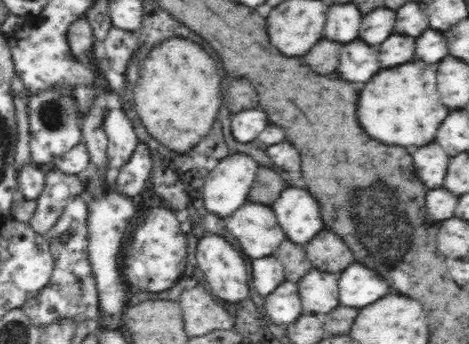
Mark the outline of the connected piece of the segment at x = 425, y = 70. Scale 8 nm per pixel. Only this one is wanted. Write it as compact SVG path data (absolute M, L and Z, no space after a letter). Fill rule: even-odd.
M417 60L375 74L373 80L361 90L357 106L357 118L365 132L385 144L397 146L425 146L433 142L437 128L451 112L437 96L435 70L435 64Z

